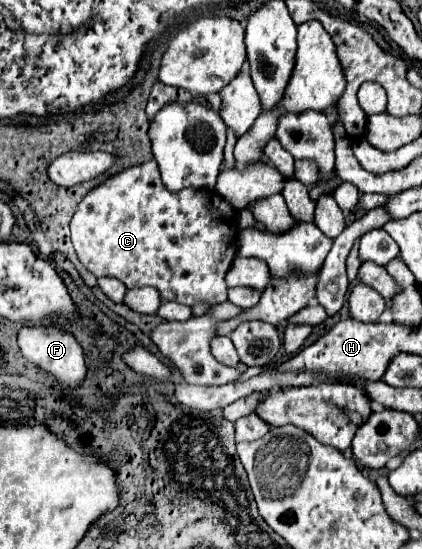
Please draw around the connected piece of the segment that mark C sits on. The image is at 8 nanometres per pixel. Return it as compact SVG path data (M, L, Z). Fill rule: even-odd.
M150 160L150 162L142 162L142 164L136 164L136 166L130 166L114 176L110 176L108 180L104 180L102 184L98 184L96 188L92 188L84 198L82 202L76 206L76 212L74 212L74 218L70 222L70 230L72 230L72 244L74 244L74 250L78 254L78 260L96 276L112 276L112 278L118 278L120 282L124 282L126 288L136 288L136 286L152 286L160 292L160 298L162 300L174 300L174 302L180 302L180 304L186 304L186 306L194 306L196 302L208 302L208 304L222 304L226 302L226 272L238 252L238 210L232 208L226 200L222 200L222 196L214 194L214 192L206 192L206 190L194 190L194 188L184 188L180 192L170 192L164 188L162 180L160 180L160 172L158 172L158 164L156 160Z

